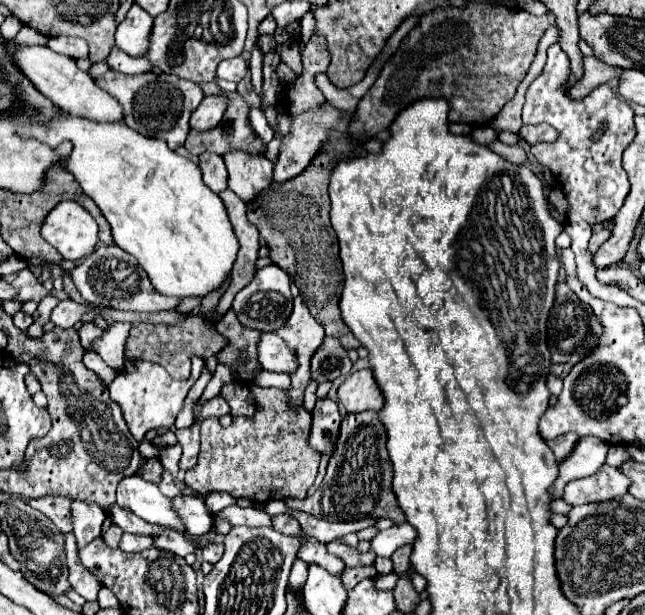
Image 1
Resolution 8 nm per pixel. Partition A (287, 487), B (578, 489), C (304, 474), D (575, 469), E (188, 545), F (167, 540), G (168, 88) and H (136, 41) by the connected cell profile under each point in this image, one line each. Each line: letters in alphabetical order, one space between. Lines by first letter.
A C
B
D
E F
G
H

